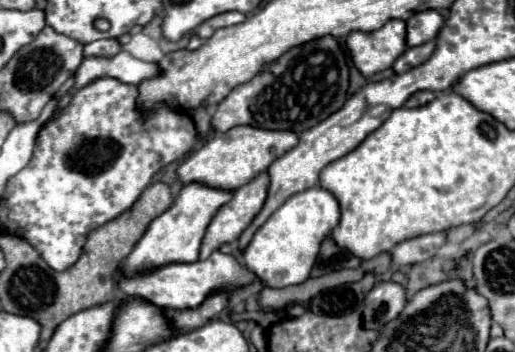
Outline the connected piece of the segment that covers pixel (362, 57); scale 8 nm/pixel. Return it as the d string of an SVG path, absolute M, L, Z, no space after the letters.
M391 19L381 29L371 33L353 31L347 37L347 47L353 55L355 67L365 77L385 71L401 53L407 51L405 21Z

